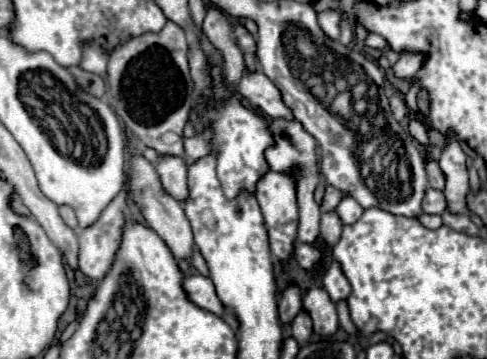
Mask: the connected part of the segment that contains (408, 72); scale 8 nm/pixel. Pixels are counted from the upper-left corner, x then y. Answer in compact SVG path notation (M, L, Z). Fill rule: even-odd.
M401 52L399 60L393 64L393 72L399 78L411 78L417 74L417 70L423 66L423 54L413 52Z

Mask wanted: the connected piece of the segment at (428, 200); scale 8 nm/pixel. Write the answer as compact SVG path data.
M427 188L425 198L423 198L423 212L427 214L443 214L443 210L447 208L445 196L441 190L435 188Z

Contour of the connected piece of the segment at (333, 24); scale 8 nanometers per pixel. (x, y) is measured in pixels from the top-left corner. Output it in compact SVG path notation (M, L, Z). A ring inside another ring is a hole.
M327 10L327 12L319 12L317 14L317 20L319 20L319 26L321 30L331 38L331 40L337 40L339 38L339 12L337 10Z

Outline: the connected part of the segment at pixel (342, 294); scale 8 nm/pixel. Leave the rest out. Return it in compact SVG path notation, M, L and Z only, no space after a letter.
M331 262L323 274L323 286L325 290L329 292L331 300L333 302L339 302L339 300L345 300L349 294L351 294L351 284L347 282L339 262Z

